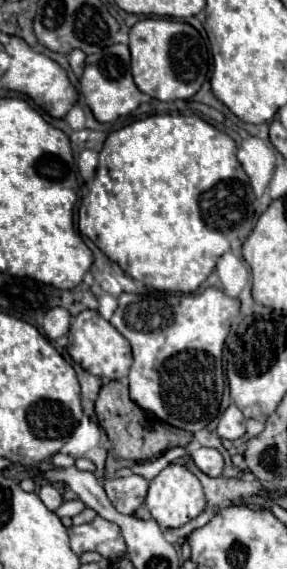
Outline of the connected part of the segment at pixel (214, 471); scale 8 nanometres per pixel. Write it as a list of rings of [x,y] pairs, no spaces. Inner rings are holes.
[[[199,447],[199,449],[191,449],[189,451],[191,459],[195,461],[195,465],[209,477],[219,477],[223,471],[223,457],[217,449],[209,449],[209,447]]]

